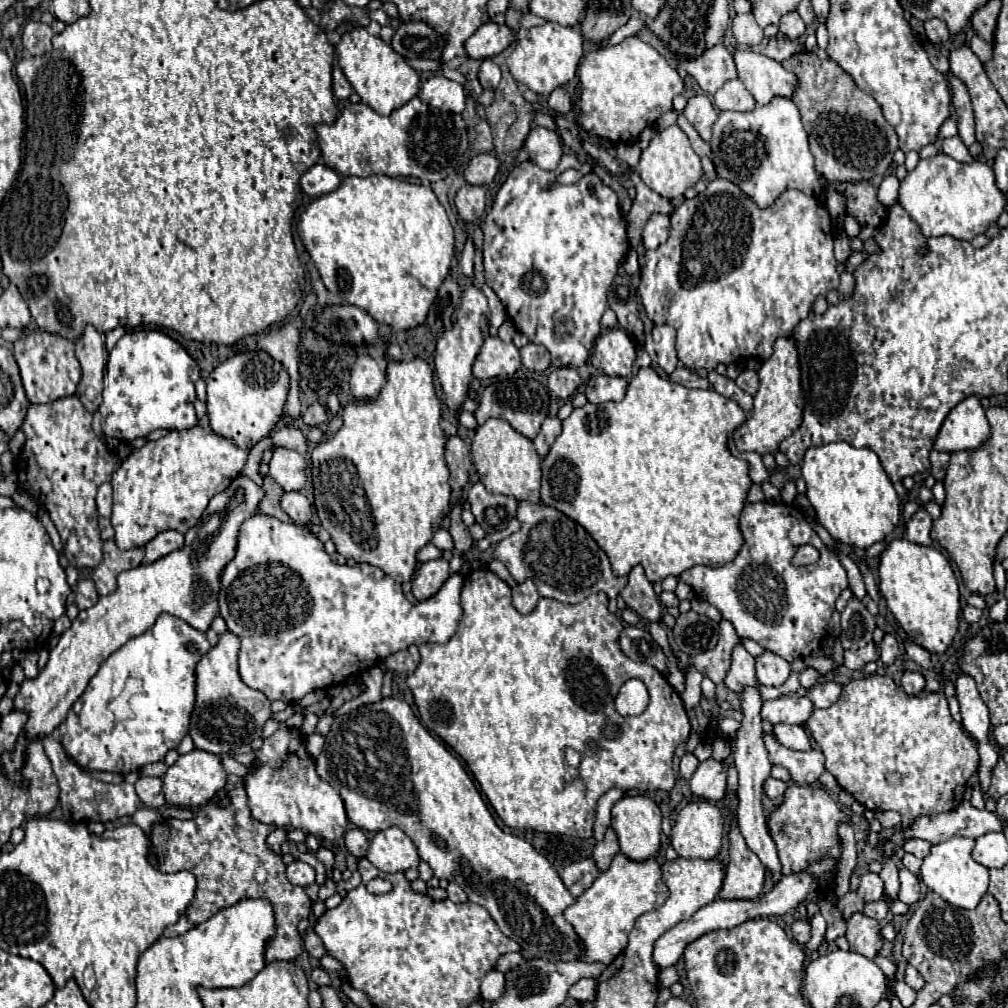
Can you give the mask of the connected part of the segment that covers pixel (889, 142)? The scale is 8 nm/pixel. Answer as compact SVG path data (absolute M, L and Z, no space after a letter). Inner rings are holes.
M796 53L786 59L782 67L796 73L800 81L796 93L792 95L792 101L802 115L802 123L810 139L810 151L816 161L816 171L830 181L862 181L882 177L892 163L894 151L898 149L898 135L894 127L884 119L882 109L878 107L874 97L860 91L850 75L846 75L842 67L838 67L838 63L830 59L818 59L814 53Z

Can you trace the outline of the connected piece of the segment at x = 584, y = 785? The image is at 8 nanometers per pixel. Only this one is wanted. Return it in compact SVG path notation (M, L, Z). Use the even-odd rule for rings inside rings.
M474 569L464 577L464 587L462 587L462 601L464 605L464 617L460 619L456 635L448 643L424 643L420 645L420 663L416 671L406 679L414 703L418 707L420 719L426 725L430 733L438 733L438 737L448 743L468 765L472 771L474 779L480 783L484 795L488 797L490 805L498 813L498 817L504 821L504 825L512 829L532 829L532 831L542 831L542 833L562 833L562 835L572 835L578 839L588 839L592 837L592 823L594 823L594 809L596 801L600 795L604 795L608 789L638 789L638 791L672 791L676 777L672 771L672 757L674 751L680 743L684 743L690 737L690 721L686 717L684 705L680 695L668 685L668 681L658 673L658 669L646 665L646 663L636 663L628 659L620 645L618 645L618 635L624 629L622 621L612 615L606 605L608 597L604 593L594 593L582 603L570 605L570 603L560 603L556 599L540 599L536 609L530 615L522 615L512 607L512 595L510 587L498 579L490 569ZM628 679L640 679L644 681L648 693L650 693L650 703L644 713L636 717L622 717L616 711L614 699L620 691L620 687Z

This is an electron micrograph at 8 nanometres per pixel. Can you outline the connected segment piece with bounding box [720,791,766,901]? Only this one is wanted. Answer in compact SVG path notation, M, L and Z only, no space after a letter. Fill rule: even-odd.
M728 791L724 797L726 809L732 817L732 825L730 825L730 861L726 865L726 877L724 877L724 885L722 885L722 897L724 899L758 899L762 889L764 889L764 875L766 875L766 867L762 865L762 861L746 847L744 837L738 829L736 823L736 805L738 805L738 797L734 791Z

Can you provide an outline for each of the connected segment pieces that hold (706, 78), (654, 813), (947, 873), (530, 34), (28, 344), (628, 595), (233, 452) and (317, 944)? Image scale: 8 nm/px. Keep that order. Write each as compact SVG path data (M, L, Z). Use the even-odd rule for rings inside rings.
M724 45L712 47L710 51L706 51L706 55L698 57L694 61L678 59L678 63L710 95L714 95L716 89L720 89L726 81L738 77L738 71L736 71L736 65L734 65L734 57Z
M622 797L612 807L612 829L630 861L646 861L660 847L662 813L648 797Z
M954 837L932 845L930 853L924 857L922 863L922 881L926 883L926 887L938 893L950 905L962 909L974 909L980 903L982 895L988 891L988 869L972 859L972 849L974 839Z
M558 23L532 27L520 33L518 45L508 59L508 69L518 83L524 83L538 95L548 95L556 87L562 87L574 79L580 57L584 53L582 47L584 47L584 37L572 27L562 27Z
M26 331L18 341L14 341L14 359L20 367L22 385L30 403L48 403L66 395L74 395L82 379L80 363L74 355L74 343L48 331Z
M636 565L628 575L628 585L620 591L626 605L648 621L660 619L660 603L652 591L652 583L644 577L644 569Z
M202 427L172 431L158 441L150 441L144 447L134 449L112 475L114 507L110 521L118 549L124 551L144 547L166 529L176 529L182 533L192 529L210 499L216 493L222 493L242 471L248 453L248 449L240 449L234 441L216 433L212 435L212 431Z
M314 929L306 933L306 937L304 937L304 949L308 951L310 957L316 957L316 959L320 959L322 955L326 955L324 943L322 943L322 939L316 935Z

